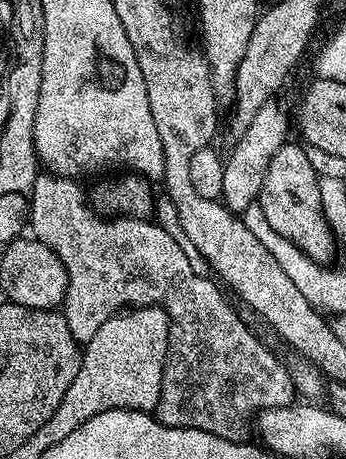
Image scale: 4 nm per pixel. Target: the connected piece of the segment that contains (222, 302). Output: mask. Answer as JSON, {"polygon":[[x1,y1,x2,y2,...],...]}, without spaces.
{"polygon":[[52,173,38,174,37,179,34,181,31,198,29,199,29,227,31,228,32,238,38,239,40,243,47,245,54,251,59,257,59,261,63,261,63,269,67,269,67,293,65,294,65,301,63,304,63,314,77,344,84,345,89,343,91,337,95,337,99,325,103,325,103,321,107,321,112,315,117,314,118,311,132,309,134,307,152,307,156,305,164,309,169,318,169,352,165,355,163,385,161,386,161,396,157,402,157,409,155,412,155,418,163,425,167,425,168,427,182,427,183,429,203,429,215,437,223,437,224,439,230,439,231,441,239,443,248,436,245,435,248,431,250,434,251,424,254,422,255,416,261,411,266,411,272,407,288,407,290,403,294,402,295,392,293,389,293,382,289,376,289,370,286,364,281,364,280,361,277,360,255,336,253,336,252,329,241,320,240,315,233,309,232,305,225,300,226,292,222,290,208,274,206,274,207,276,200,275,200,273,193,268,193,263,189,260,190,252,183,246,182,240,178,238,176,234,173,236,167,228,160,227,157,223,149,223,153,221,146,221,141,217,106,217,104,214,98,213,87,202,87,191,84,191,77,182,78,180,76,178,66,177,64,175,54,175]]}

